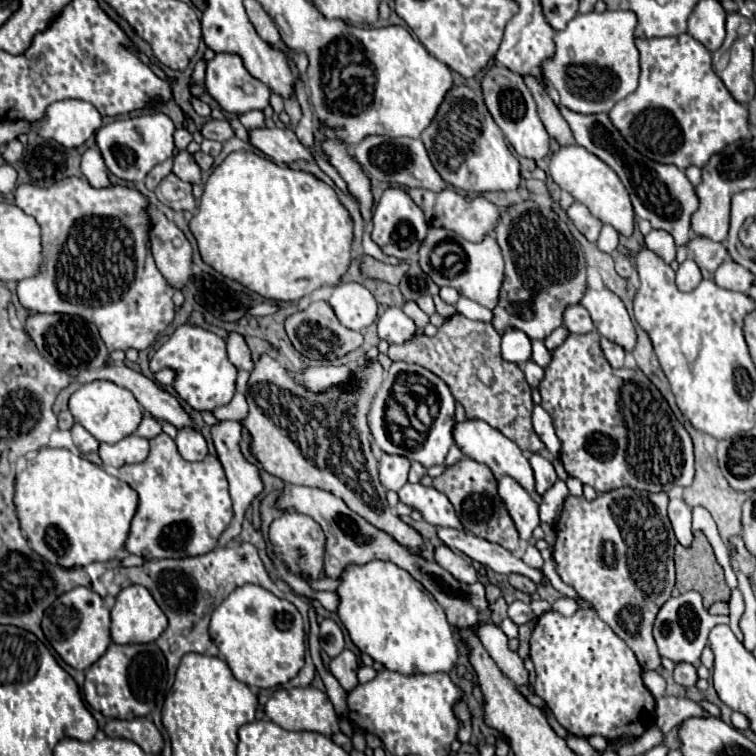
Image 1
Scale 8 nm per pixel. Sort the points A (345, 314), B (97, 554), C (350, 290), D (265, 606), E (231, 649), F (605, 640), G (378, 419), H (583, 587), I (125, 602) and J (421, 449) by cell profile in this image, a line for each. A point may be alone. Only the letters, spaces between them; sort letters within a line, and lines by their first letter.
A C
B
D E
F
G J
H
I

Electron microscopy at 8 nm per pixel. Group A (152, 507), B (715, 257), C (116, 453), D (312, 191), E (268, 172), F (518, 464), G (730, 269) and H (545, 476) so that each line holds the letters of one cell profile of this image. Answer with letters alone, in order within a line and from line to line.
A
B
C
D E
F
G
H

